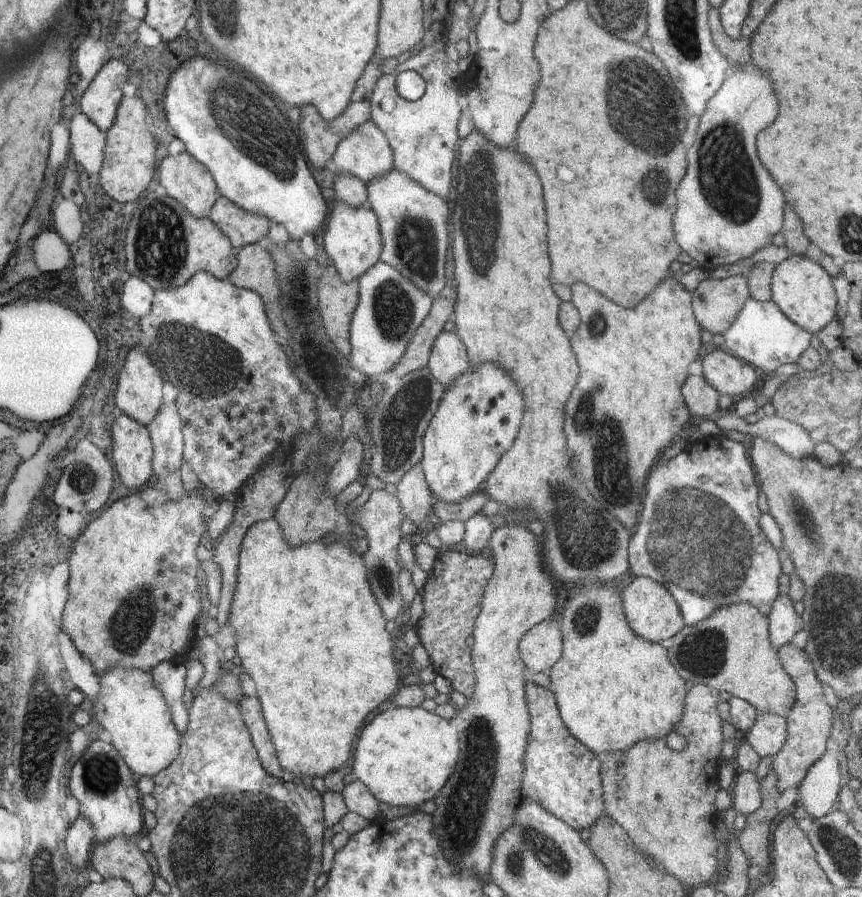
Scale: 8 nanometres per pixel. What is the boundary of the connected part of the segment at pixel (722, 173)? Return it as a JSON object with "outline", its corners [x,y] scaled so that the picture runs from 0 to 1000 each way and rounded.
{"outline":[[[874,70],[847,72],[838,96],[819,116],[819,125],[814,127],[812,134],[814,138],[810,145],[810,154],[796,169],[798,172],[796,196],[791,198],[784,212],[787,221],[787,234],[782,239],[784,270],[816,301],[868,289],[883,276],[896,272],[896,265],[907,255],[912,229],[910,216],[903,210],[903,205],[898,205],[891,190],[884,185],[875,163],[877,149],[900,134],[903,111],[896,103],[893,89],[882,78],[875,78],[875,74]]]}

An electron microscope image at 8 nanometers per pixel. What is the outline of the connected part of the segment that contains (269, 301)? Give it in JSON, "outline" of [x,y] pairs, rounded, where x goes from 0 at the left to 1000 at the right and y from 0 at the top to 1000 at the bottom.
{"outline":[[[302,271],[274,278],[275,298],[266,305],[271,319],[297,326],[304,333],[316,368],[325,378],[336,379],[336,369],[328,358],[321,304],[314,283]]]}

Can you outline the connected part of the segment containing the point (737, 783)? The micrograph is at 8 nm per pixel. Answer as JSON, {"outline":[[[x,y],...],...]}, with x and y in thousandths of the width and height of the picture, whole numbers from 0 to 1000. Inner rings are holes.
{"outline":[[[855,858],[846,882],[850,893],[849,901],[853,906],[861,910],[870,910],[872,905],[882,902],[883,884],[881,872],[877,872],[876,863]]]}

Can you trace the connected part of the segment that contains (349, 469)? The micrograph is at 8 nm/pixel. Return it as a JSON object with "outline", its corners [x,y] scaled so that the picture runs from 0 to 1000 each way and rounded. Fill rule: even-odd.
{"outline":[[[408,483],[403,486],[396,497],[397,506],[386,518],[379,533],[379,545],[387,551],[397,548],[404,540],[411,537],[418,528],[418,518],[421,511],[421,495],[419,491]]]}

